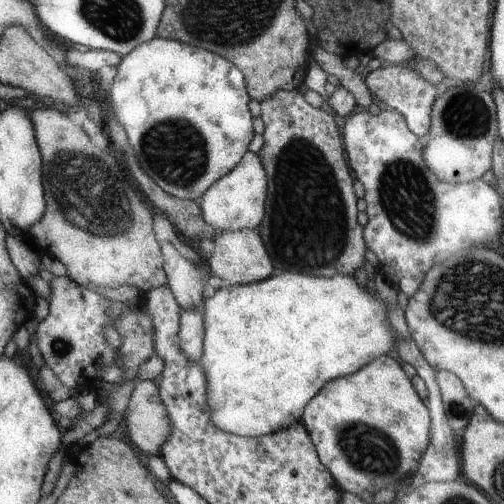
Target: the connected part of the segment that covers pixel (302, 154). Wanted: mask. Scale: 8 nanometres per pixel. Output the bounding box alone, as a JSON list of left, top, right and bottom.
[257,89,367,278]

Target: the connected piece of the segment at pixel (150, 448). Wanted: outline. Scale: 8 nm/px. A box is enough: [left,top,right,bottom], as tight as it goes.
[124,381,171,457]

